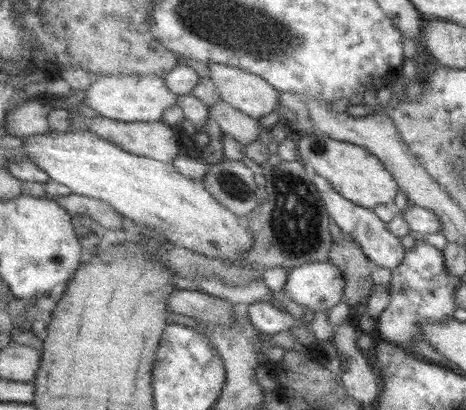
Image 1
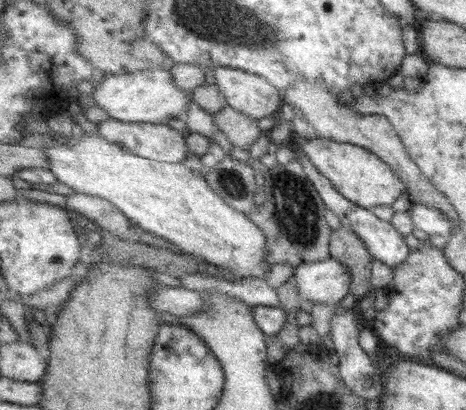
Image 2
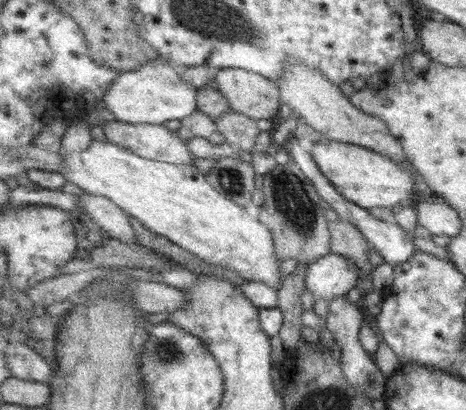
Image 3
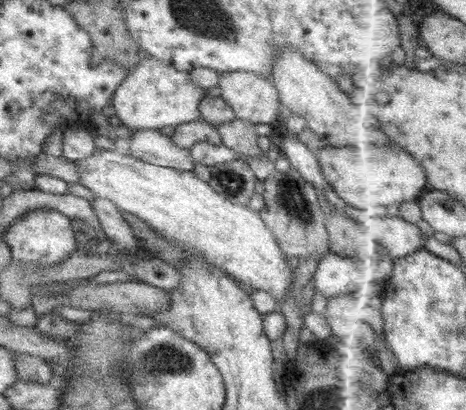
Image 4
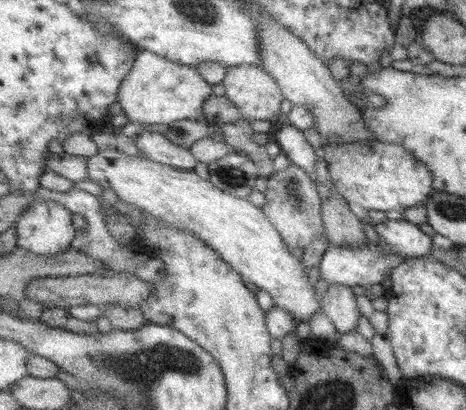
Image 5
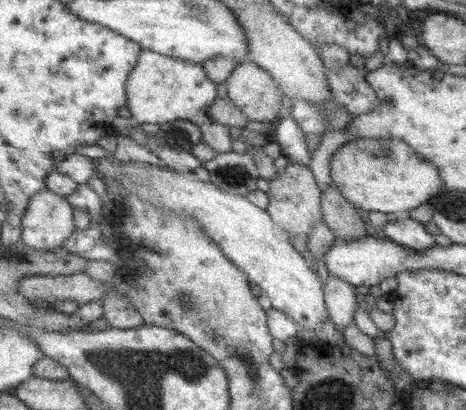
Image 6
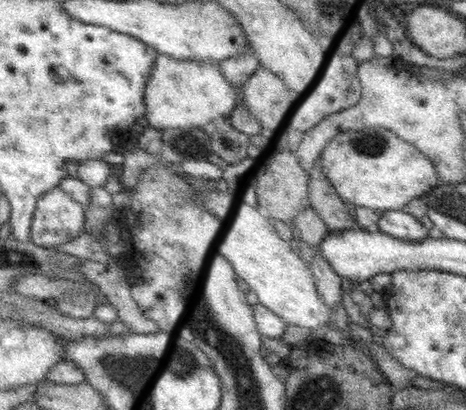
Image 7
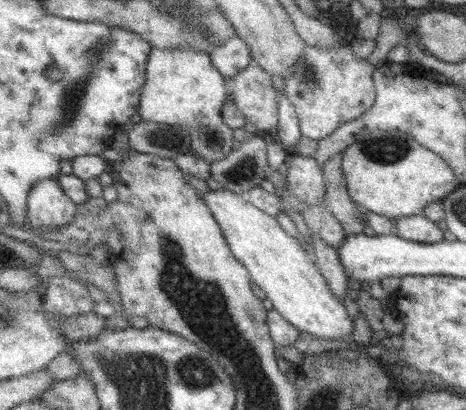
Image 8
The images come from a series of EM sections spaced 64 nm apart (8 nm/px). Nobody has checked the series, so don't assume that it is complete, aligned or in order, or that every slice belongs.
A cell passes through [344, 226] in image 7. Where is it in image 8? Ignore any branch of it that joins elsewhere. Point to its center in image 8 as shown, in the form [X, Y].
[339, 200]

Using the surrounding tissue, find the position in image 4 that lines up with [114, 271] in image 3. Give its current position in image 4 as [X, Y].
[114, 275]

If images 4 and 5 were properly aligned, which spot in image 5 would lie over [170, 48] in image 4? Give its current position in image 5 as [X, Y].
[170, 44]

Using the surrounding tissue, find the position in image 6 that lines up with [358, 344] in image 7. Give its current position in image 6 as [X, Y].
[367, 348]

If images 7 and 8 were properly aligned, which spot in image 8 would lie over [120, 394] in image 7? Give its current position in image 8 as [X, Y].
[107, 388]

